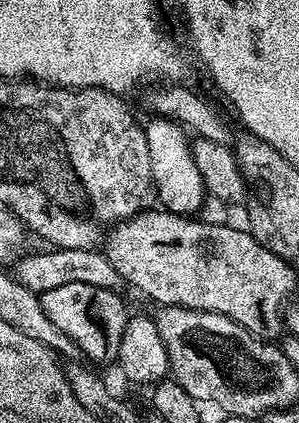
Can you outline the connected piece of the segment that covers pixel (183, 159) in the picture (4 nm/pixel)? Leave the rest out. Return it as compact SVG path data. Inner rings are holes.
M155 116L150 120L152 122L146 123L145 129L158 205L170 210L172 214L198 215L198 210L203 206L205 191L201 172L197 172L197 164L191 155L188 131L178 122L170 122L167 118Z

